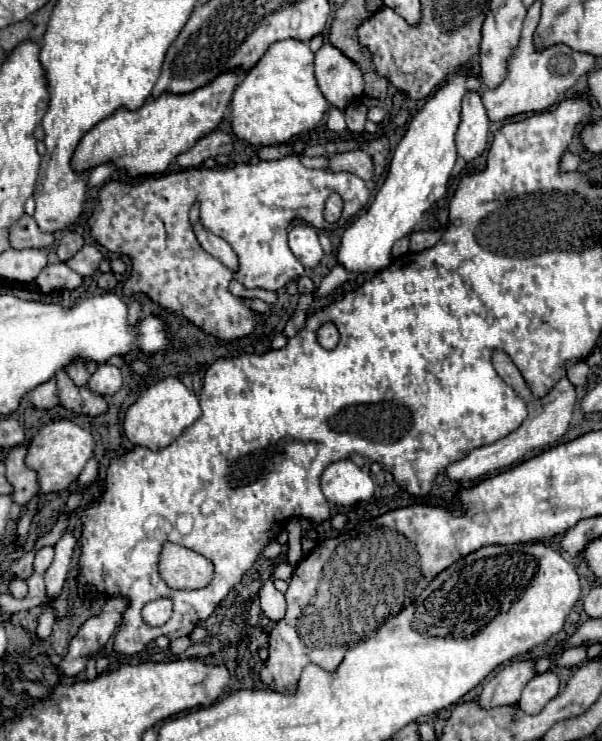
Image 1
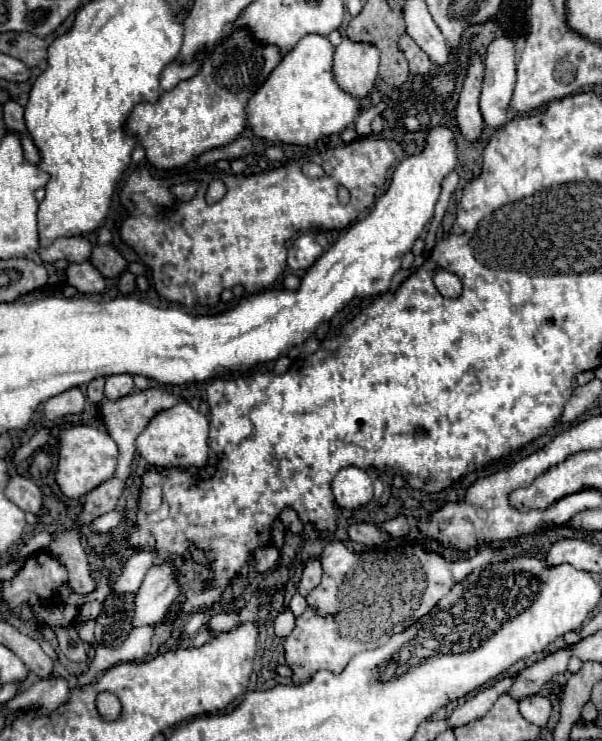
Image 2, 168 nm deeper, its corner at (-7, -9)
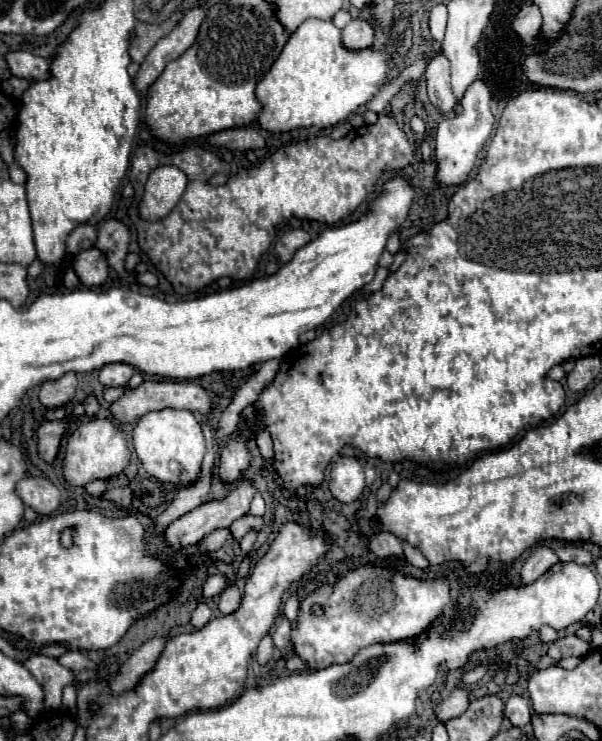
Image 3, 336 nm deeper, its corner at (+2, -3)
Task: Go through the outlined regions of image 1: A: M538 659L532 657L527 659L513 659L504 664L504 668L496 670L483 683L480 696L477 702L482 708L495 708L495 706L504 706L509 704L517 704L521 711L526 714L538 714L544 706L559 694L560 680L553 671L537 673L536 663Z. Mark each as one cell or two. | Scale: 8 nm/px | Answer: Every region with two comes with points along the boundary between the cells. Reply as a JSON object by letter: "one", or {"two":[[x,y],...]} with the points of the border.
{"A":{"two":[[537,673],[521,689],[517,703]]}}

